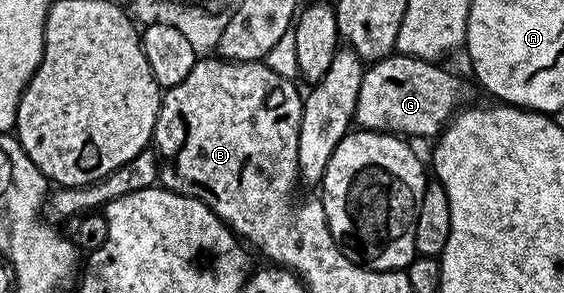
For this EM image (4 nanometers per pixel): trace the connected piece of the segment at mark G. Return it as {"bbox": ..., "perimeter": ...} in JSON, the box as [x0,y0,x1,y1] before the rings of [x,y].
{"bbox":[355,52,460,139],"perimeter":[[[399,52],[373,62],[362,76],[362,88],[358,92],[355,125],[361,130],[378,130],[412,138],[435,139],[452,121],[460,102],[460,82],[448,70],[443,70],[435,61],[413,58]]]}

